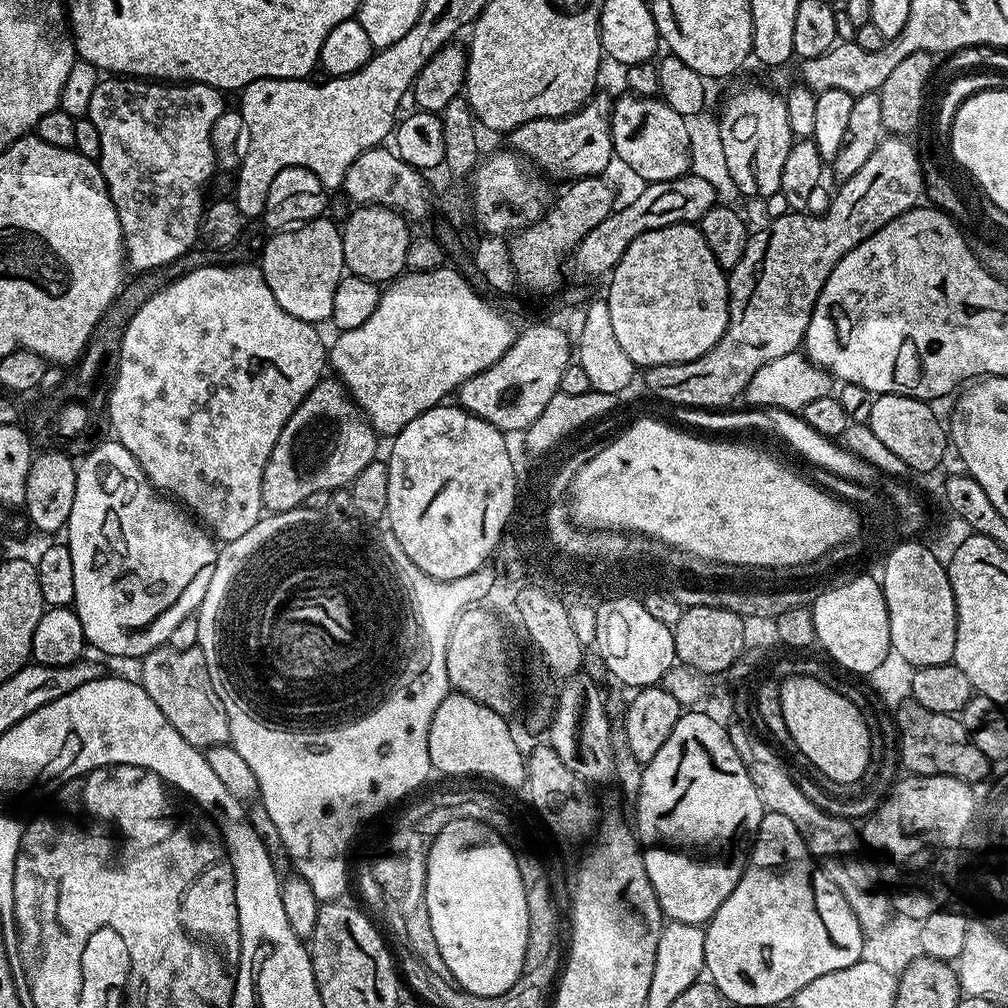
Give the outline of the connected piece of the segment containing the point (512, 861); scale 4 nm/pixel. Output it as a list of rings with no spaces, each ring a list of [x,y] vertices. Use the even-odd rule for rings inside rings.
[[[474,820],[452,821],[430,841],[426,894],[424,897],[426,898],[426,910],[430,910],[430,926],[434,929],[434,942],[438,942],[438,954],[440,960],[446,962],[449,977],[465,992],[479,996],[497,996],[506,990],[510,990],[510,986],[514,986],[514,982],[518,982],[525,973],[524,959],[526,958],[527,931],[529,929],[529,915],[526,906],[527,887],[522,882],[520,867],[516,864],[517,853],[512,852],[513,845],[504,840],[495,829]]]

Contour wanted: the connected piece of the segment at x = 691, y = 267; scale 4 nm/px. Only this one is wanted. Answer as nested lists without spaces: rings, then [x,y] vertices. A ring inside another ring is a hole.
[[[696,224],[650,230],[630,246],[610,273],[606,299],[611,325],[622,350],[645,369],[702,358],[728,325],[728,276],[710,254]]]

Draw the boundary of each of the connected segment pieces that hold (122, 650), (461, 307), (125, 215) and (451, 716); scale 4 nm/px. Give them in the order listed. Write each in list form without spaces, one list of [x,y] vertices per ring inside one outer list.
[[[114,438],[109,439],[109,444],[99,444],[97,443],[81,459],[85,459],[84,461],[79,461],[76,469],[76,485],[74,486],[74,506],[70,510],[70,518],[66,525],[66,533],[68,532],[66,543],[70,550],[70,559],[74,562],[74,598],[72,601],[74,610],[82,622],[84,639],[89,645],[100,644],[101,650],[108,656],[143,658],[147,652],[152,652],[155,648],[165,645],[171,631],[187,616],[199,609],[202,598],[206,598],[206,586],[207,581],[212,577],[212,567],[216,565],[218,544],[212,538],[204,540],[204,536],[206,537],[205,529],[175,499],[161,494],[149,482],[142,466],[138,466],[134,454],[130,454],[130,450],[126,450],[126,446],[122,446]]]
[[[452,266],[435,268],[429,272],[405,271],[396,277],[381,291],[378,306],[374,306],[374,314],[370,314],[370,318],[366,318],[366,322],[362,322],[362,326],[354,326],[354,330],[346,330],[337,335],[337,340],[330,344],[330,351],[327,353],[326,360],[334,371],[335,379],[339,380],[345,388],[348,389],[348,395],[351,396],[364,413],[364,419],[372,425],[372,428],[381,437],[391,438],[396,436],[406,425],[414,422],[414,418],[418,418],[426,410],[437,407],[448,395],[455,393],[461,384],[465,384],[470,378],[479,376],[482,370],[486,370],[490,366],[494,366],[502,358],[502,354],[506,354],[506,350],[512,348],[513,342],[517,338],[517,333],[512,332],[512,324],[507,320],[501,309],[495,308],[487,299],[480,297],[474,290],[467,285],[466,278],[460,272],[457,272]]]
[[[104,78],[97,83],[94,95],[90,97],[87,119],[98,126],[98,138],[102,138],[102,150],[100,151],[100,173],[108,187],[110,198],[114,202],[114,210],[118,212],[118,222],[124,235],[124,258],[127,267],[133,273],[149,272],[155,268],[166,266],[174,262],[180,256],[193,251],[200,235],[200,222],[205,214],[206,201],[204,202],[204,183],[212,176],[212,171],[217,171],[218,165],[212,149],[212,131],[214,122],[226,111],[226,104],[222,97],[221,89],[212,88],[208,84],[194,84],[191,82],[149,82],[144,78]]]
[[[455,690],[449,691],[445,698],[434,710],[434,718],[430,722],[428,731],[428,749],[430,750],[430,762],[437,773],[445,772],[448,776],[485,776],[488,780],[497,780],[508,788],[516,788],[526,780],[526,756],[516,745],[512,732],[508,729],[509,721],[499,716],[494,710],[482,706],[474,698],[464,696]]]

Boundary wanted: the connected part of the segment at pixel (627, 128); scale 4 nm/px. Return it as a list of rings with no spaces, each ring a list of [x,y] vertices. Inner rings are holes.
[[[623,94],[616,96],[610,116],[610,134],[612,135],[612,151],[617,161],[621,160],[640,182],[670,182],[679,176],[689,175],[692,164],[692,152],[688,147],[692,144],[692,136],[688,133],[689,121],[678,110],[670,110],[666,102],[655,96],[634,96]]]

